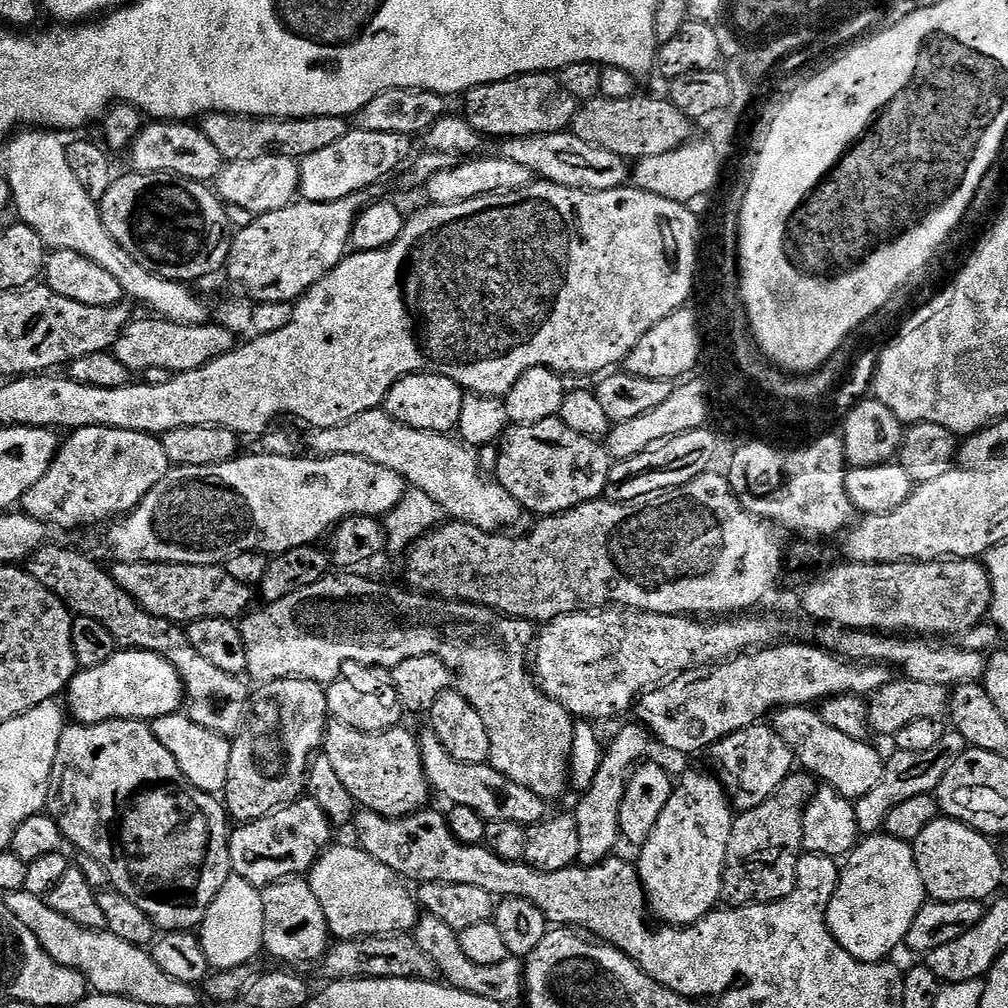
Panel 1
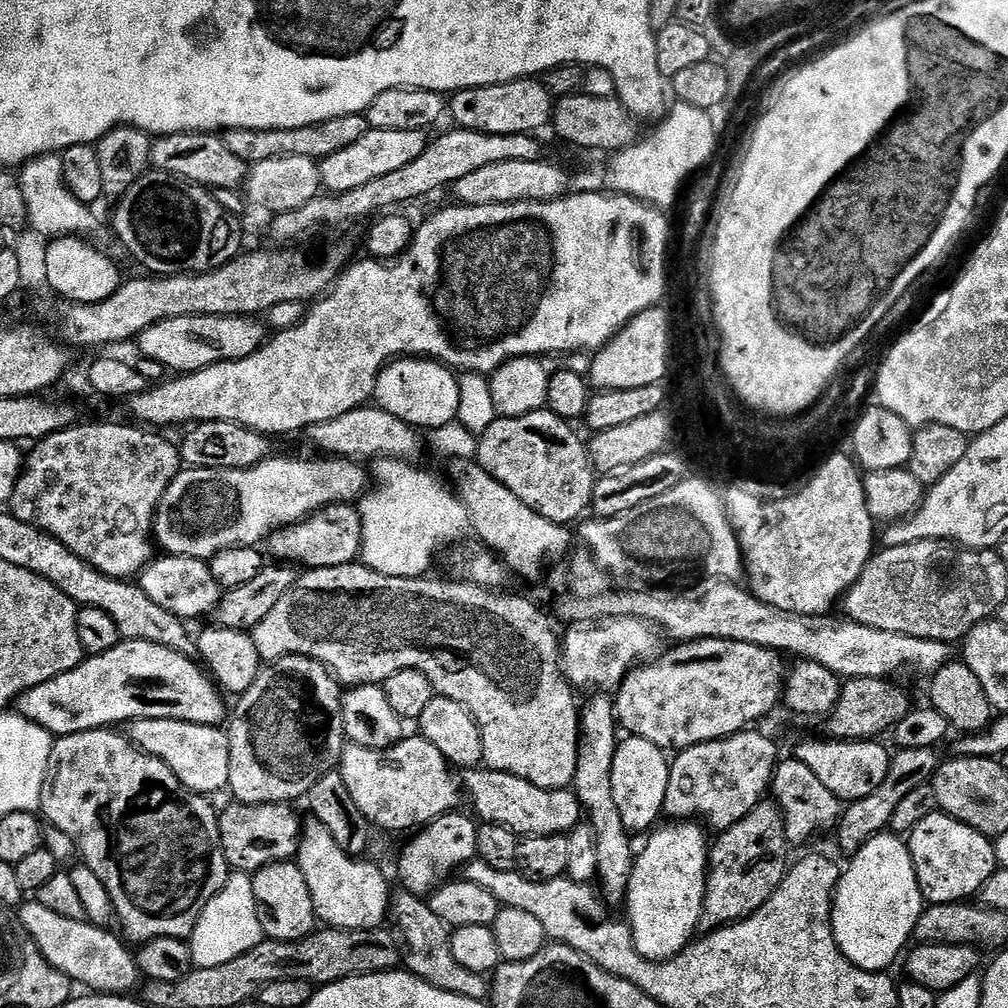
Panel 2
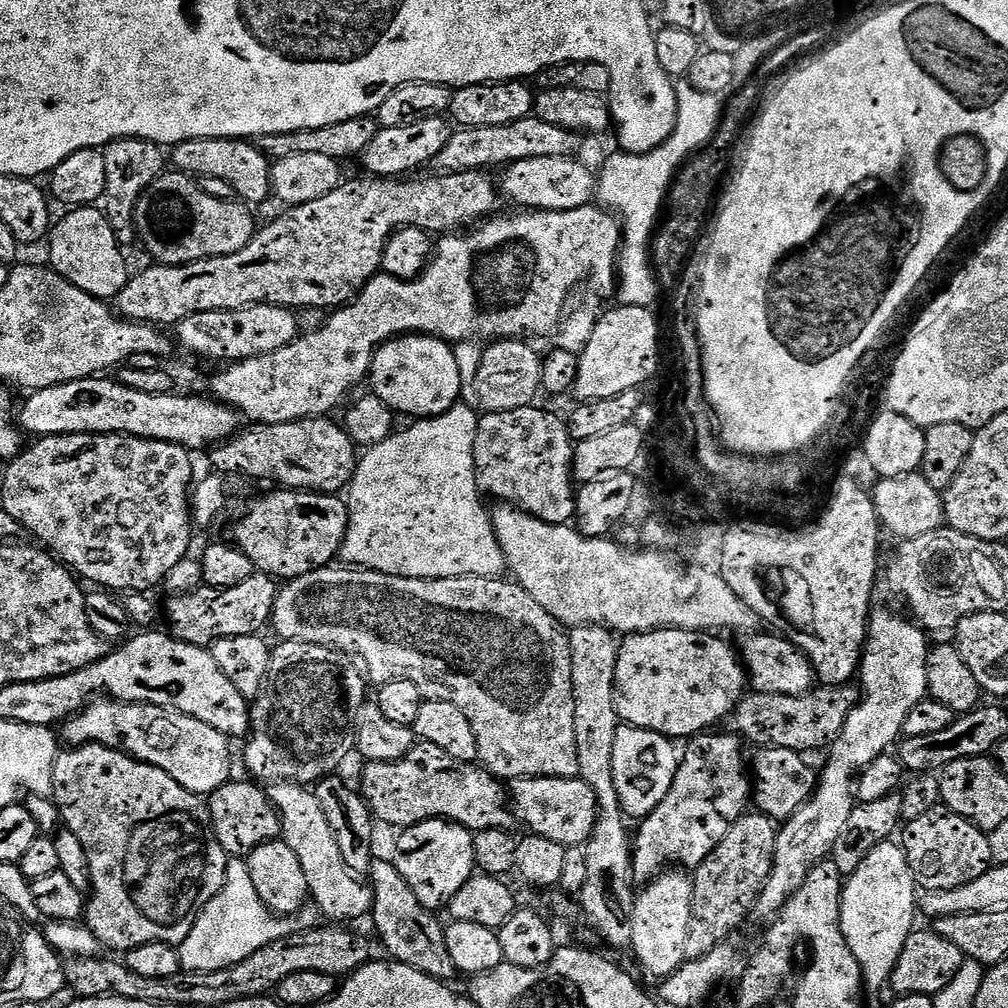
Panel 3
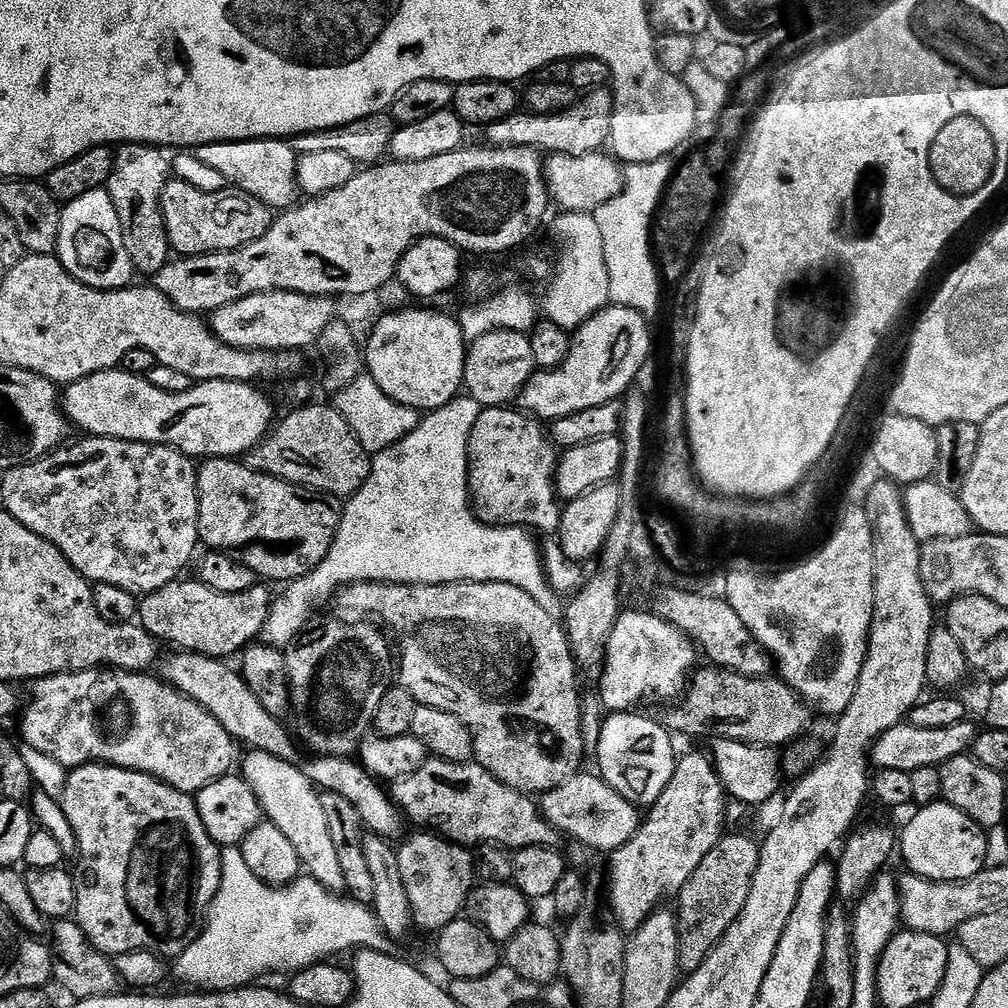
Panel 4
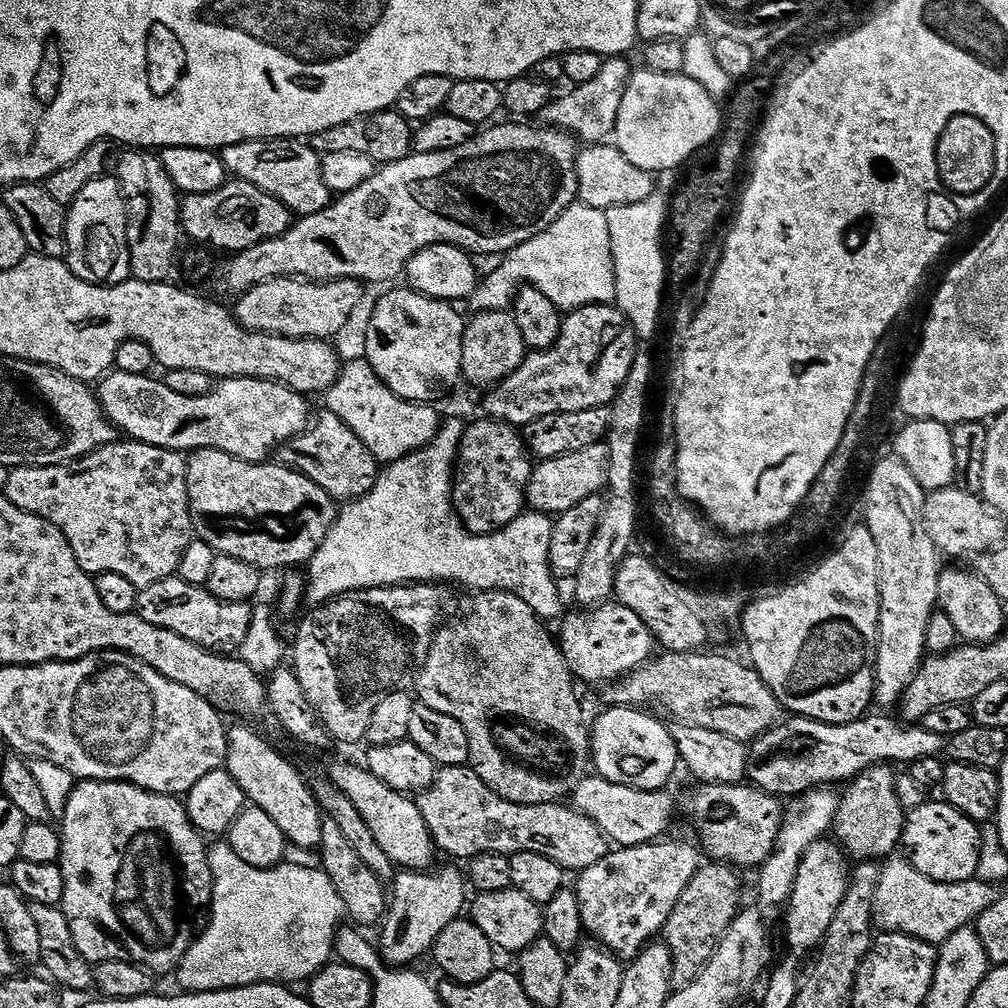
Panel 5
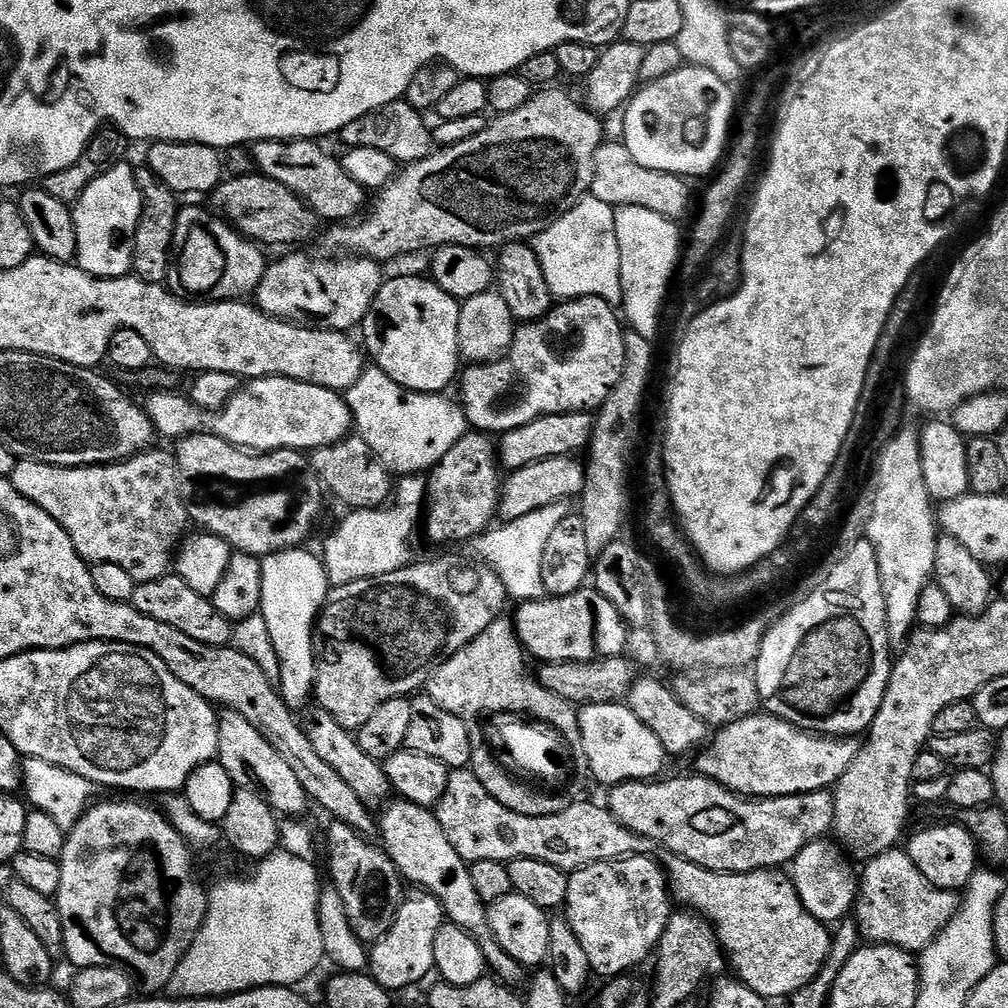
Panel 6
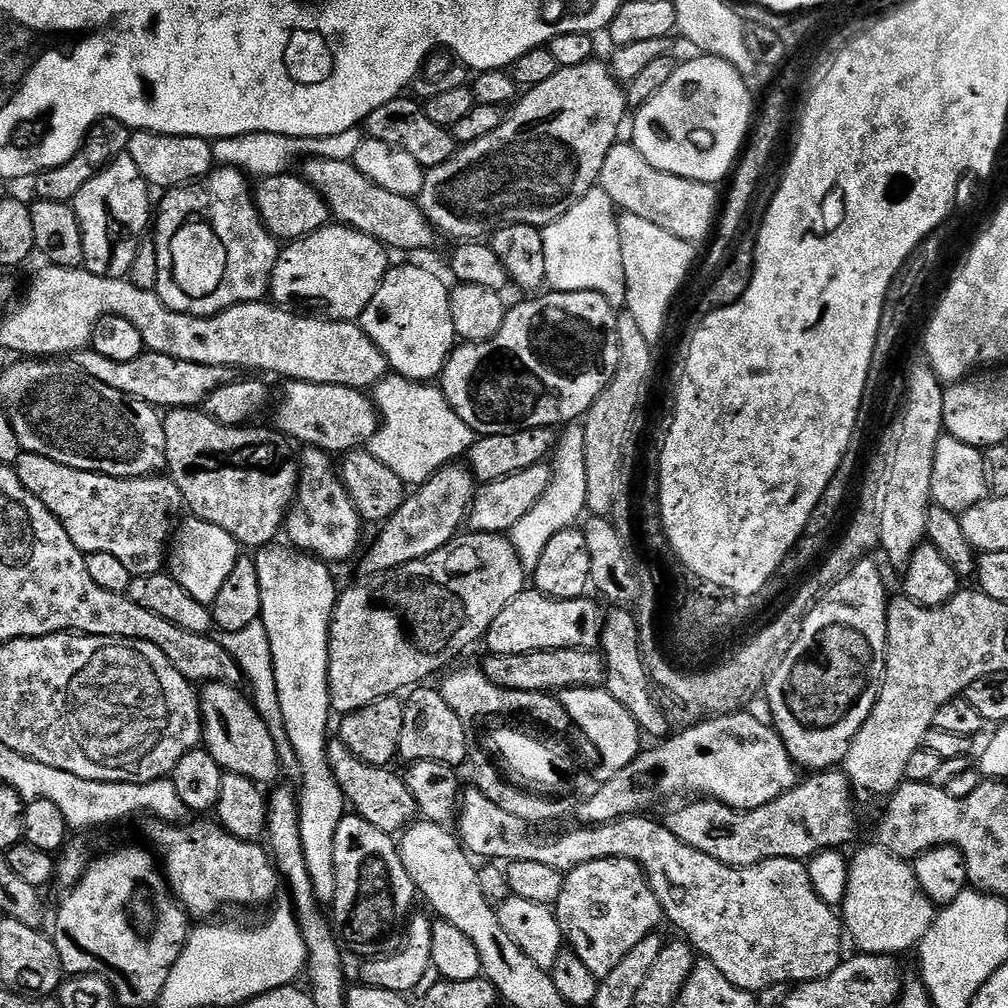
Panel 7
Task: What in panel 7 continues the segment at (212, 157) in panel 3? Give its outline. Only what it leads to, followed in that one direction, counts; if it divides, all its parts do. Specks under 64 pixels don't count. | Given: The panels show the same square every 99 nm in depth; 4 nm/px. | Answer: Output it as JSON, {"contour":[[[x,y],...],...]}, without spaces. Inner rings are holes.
{"contour":[[[314,157],[305,159],[302,166],[304,179],[318,189],[328,203],[329,213],[347,228],[364,232],[389,249],[397,248],[400,252],[420,252],[423,248],[435,246],[438,233],[424,217],[424,211],[415,199],[382,190],[382,186],[370,182],[370,178],[362,175],[356,165],[349,161]]]}

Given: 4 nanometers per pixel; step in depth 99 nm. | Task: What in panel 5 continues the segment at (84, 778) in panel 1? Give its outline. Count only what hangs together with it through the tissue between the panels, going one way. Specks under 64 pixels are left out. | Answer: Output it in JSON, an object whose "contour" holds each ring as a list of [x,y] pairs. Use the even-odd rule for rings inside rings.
{"contour":[[[81,780],[72,789],[70,798],[66,802],[62,821],[64,825],[59,825],[58,828],[62,842],[62,854],[58,863],[62,870],[62,878],[66,878],[66,894],[62,907],[70,922],[70,932],[74,934],[74,944],[78,946],[80,953],[93,966],[111,960],[125,960],[131,964],[138,964],[141,968],[147,968],[153,974],[175,973],[197,935],[196,915],[203,908],[205,911],[212,902],[212,871],[208,861],[209,845],[201,832],[190,822],[185,801],[174,796],[148,792],[144,788],[139,788],[137,784],[129,784],[123,780]]]}

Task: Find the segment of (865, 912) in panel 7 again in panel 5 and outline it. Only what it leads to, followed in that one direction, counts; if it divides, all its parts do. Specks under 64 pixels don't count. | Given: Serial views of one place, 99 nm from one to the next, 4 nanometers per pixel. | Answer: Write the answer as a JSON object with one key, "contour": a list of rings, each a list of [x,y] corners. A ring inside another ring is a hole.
{"contour":[[[892,858],[881,867],[872,919],[880,932],[901,932],[928,944],[944,943],[958,930],[975,925],[1002,894],[995,883],[980,879],[943,884],[918,874],[907,858]]]}

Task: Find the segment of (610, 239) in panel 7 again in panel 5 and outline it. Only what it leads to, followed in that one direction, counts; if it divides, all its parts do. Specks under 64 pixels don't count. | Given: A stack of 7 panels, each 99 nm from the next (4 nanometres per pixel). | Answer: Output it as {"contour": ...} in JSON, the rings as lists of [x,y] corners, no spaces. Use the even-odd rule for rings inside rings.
{"contour":[[[574,203],[563,212],[549,228],[539,232],[519,246],[503,255],[503,260],[488,276],[481,277],[474,294],[468,301],[471,311],[507,311],[516,296],[516,291],[524,283],[542,291],[554,306],[561,310],[585,308],[591,304],[612,304],[616,299],[616,279],[614,278],[614,254],[610,246],[610,222],[603,208]]]}

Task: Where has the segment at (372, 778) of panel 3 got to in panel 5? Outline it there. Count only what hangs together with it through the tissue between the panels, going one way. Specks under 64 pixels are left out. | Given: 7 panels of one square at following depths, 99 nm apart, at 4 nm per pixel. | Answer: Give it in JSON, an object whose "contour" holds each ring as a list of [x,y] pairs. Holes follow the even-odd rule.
{"contour":[[[468,766],[441,767],[418,803],[437,849],[457,856],[461,862],[487,852],[503,856],[511,856],[513,852],[533,852],[558,862],[565,873],[579,874],[594,866],[594,862],[602,862],[610,851],[610,841],[602,829],[575,807],[564,802],[515,805],[499,797]]]}

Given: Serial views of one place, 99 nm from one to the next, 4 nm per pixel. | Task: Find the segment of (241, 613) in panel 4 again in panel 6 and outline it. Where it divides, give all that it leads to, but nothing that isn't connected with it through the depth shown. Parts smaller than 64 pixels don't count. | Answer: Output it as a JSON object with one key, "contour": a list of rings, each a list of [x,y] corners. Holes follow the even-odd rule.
{"contour":[[[169,574],[154,582],[137,584],[130,602],[139,612],[146,614],[146,618],[158,618],[158,622],[166,622],[166,626],[182,630],[182,634],[194,638],[194,642],[206,642],[206,646],[219,648],[232,644],[233,621],[218,614],[209,597],[198,594],[198,590],[190,590],[190,586],[186,586],[186,582],[182,582],[178,575]]]}

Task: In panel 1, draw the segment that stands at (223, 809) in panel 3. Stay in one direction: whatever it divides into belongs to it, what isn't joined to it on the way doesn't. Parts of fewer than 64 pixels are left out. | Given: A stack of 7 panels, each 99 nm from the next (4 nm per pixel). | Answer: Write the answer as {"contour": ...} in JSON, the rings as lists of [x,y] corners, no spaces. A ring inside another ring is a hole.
{"contour":[[[301,798],[285,804],[260,820],[249,820],[231,829],[228,849],[232,871],[261,890],[280,880],[303,877],[312,871],[317,856],[333,843],[332,832],[333,825],[312,800]]]}

